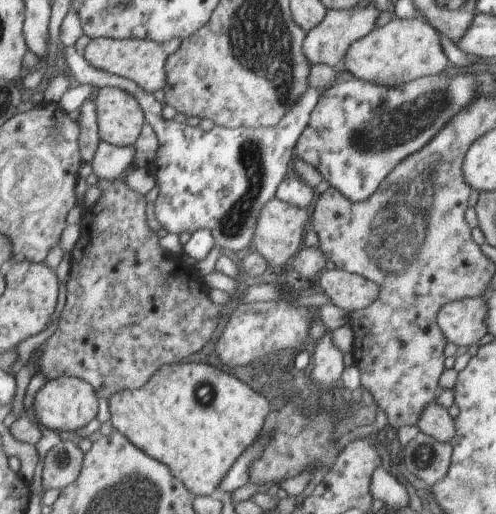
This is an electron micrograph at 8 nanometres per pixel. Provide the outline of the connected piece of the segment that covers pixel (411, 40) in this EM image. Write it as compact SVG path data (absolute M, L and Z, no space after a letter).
M394 16L388 24L372 29L364 38L353 42L341 66L356 79L381 87L398 86L442 73L448 64L448 57L440 44L441 33L424 18Z

